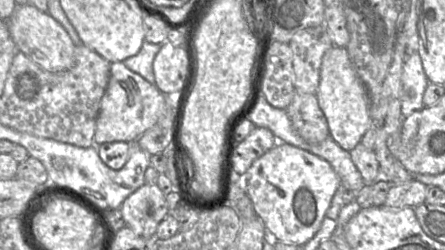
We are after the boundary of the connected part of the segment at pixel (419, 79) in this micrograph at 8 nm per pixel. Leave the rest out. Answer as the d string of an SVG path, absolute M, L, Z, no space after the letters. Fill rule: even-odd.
M418 52L408 56L401 77L401 114L408 117L424 108L423 95L429 84Z

